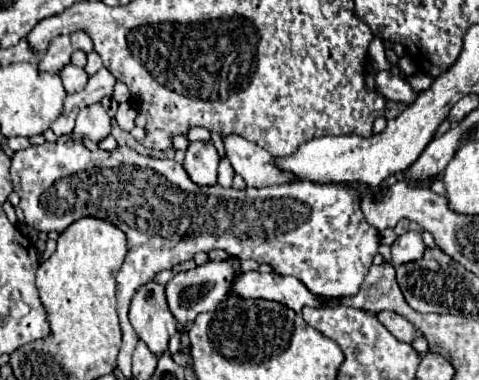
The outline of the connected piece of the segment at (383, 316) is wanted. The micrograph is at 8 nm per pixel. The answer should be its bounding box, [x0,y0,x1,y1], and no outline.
[376,311,416,343]

